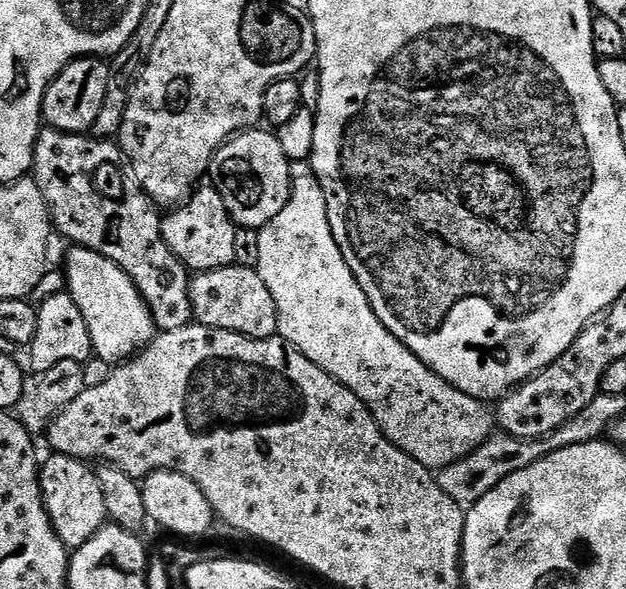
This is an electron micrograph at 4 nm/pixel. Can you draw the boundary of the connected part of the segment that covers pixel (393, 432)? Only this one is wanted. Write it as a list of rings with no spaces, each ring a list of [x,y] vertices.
[[[296,162],[292,164],[292,189],[286,206],[282,206],[282,214],[274,218],[262,229],[258,238],[258,266],[256,273],[266,282],[266,290],[274,298],[274,306],[278,306],[278,334],[286,342],[290,342],[314,366],[326,370],[342,386],[354,390],[358,398],[374,414],[378,426],[410,458],[414,458],[429,470],[439,470],[466,458],[482,442],[486,442],[494,432],[494,416],[487,412],[485,401],[475,400],[462,390],[450,386],[426,362],[419,360],[410,349],[374,314],[362,286],[358,286],[358,278],[346,266],[346,258],[342,258],[342,250],[338,242],[334,242],[334,234],[330,230],[330,218],[326,206],[326,194],[314,174],[311,163]]]

